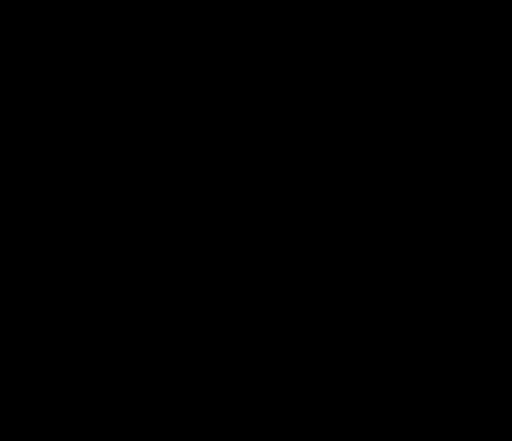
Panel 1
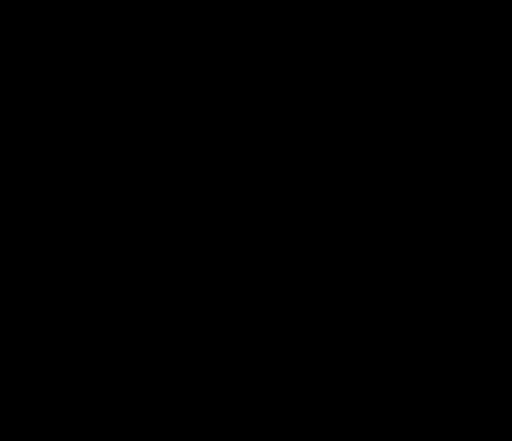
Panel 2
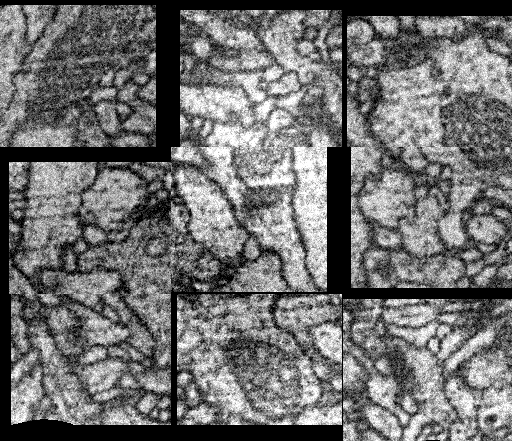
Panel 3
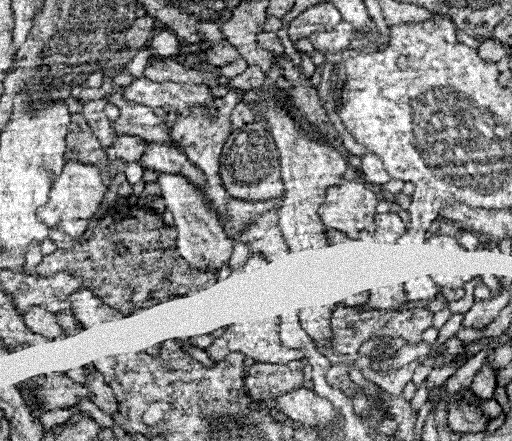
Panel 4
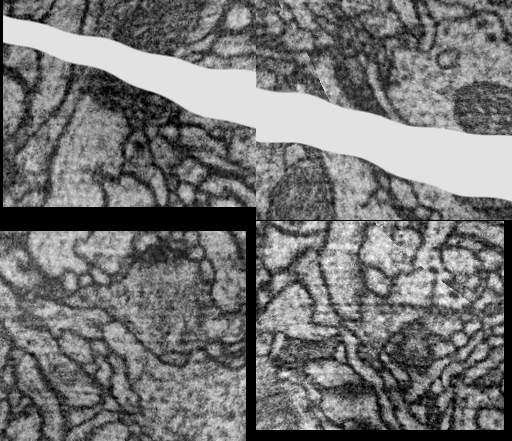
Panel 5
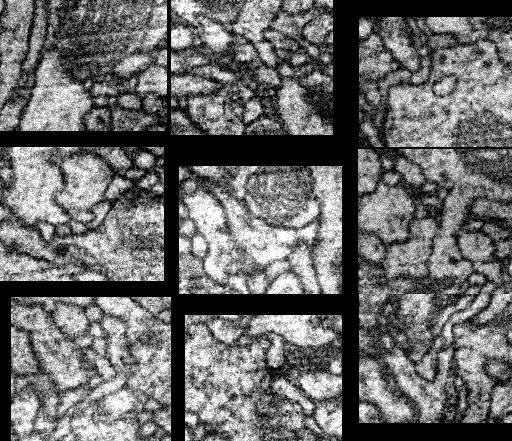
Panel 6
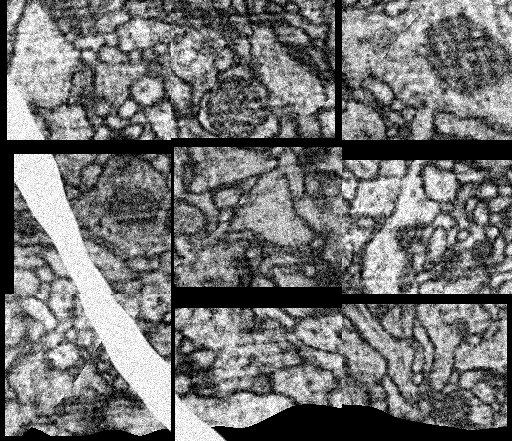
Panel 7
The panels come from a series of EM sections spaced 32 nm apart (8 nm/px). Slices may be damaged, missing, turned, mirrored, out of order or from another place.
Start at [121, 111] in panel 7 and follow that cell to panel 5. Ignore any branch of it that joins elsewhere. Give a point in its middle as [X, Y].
[187, 194]

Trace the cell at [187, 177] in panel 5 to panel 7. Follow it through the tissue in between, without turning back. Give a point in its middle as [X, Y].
[148, 91]

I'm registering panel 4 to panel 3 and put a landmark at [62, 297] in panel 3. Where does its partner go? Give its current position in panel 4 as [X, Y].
[24, 331]

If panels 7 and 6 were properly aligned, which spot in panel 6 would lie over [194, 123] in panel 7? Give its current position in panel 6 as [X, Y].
[240, 205]

